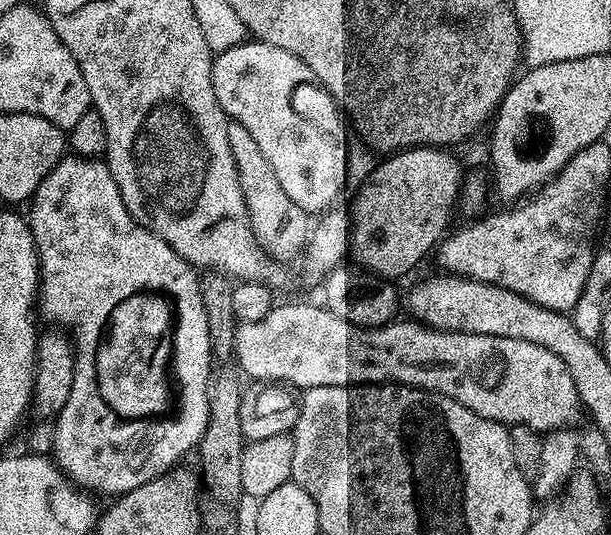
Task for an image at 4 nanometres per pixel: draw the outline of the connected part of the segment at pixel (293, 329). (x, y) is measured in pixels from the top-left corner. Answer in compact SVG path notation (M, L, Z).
M279 302L261 321L235 326L234 358L239 372L247 380L259 383L284 383L294 389L393 383L434 391L485 419L507 425L528 425L539 433L577 424L580 404L576 385L572 373L568 373L556 353L532 345L532 341L516 341L512 337L465 335L462 331L438 331L417 321L398 322L391 321L385 327L357 327L344 321L344 317L336 317L324 305Z

